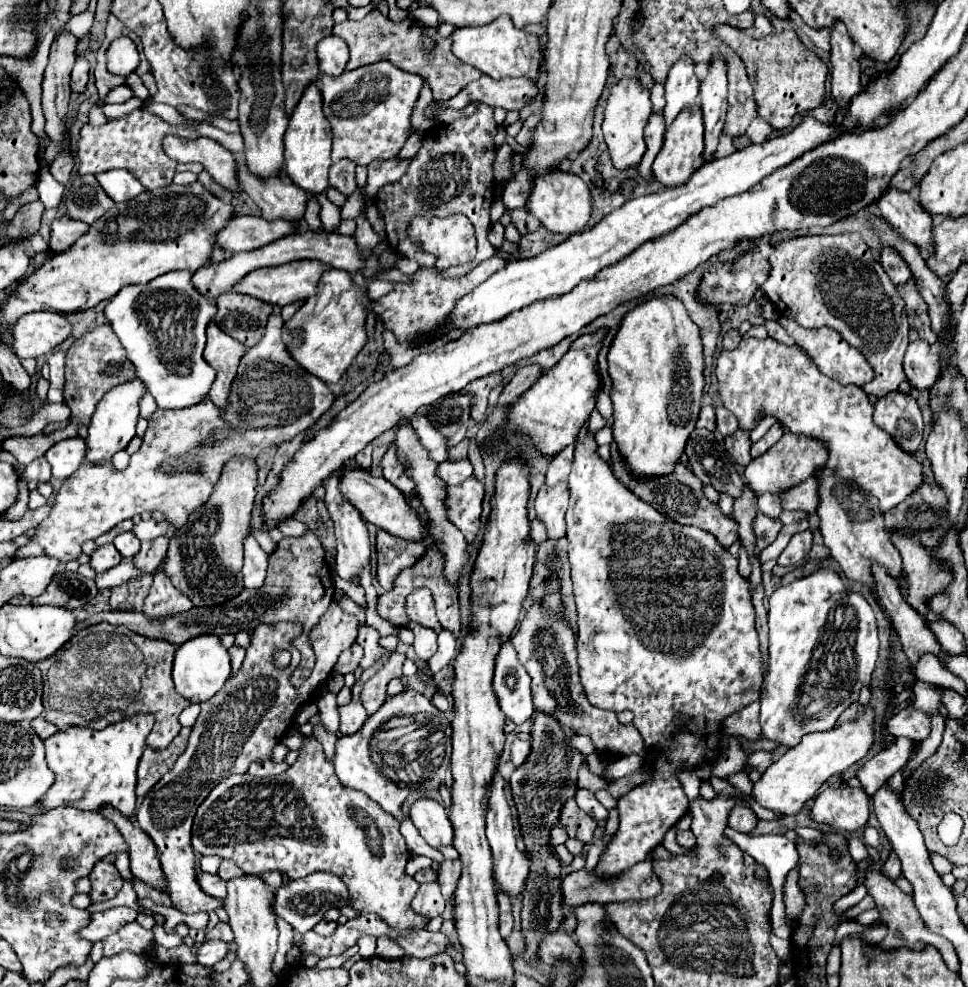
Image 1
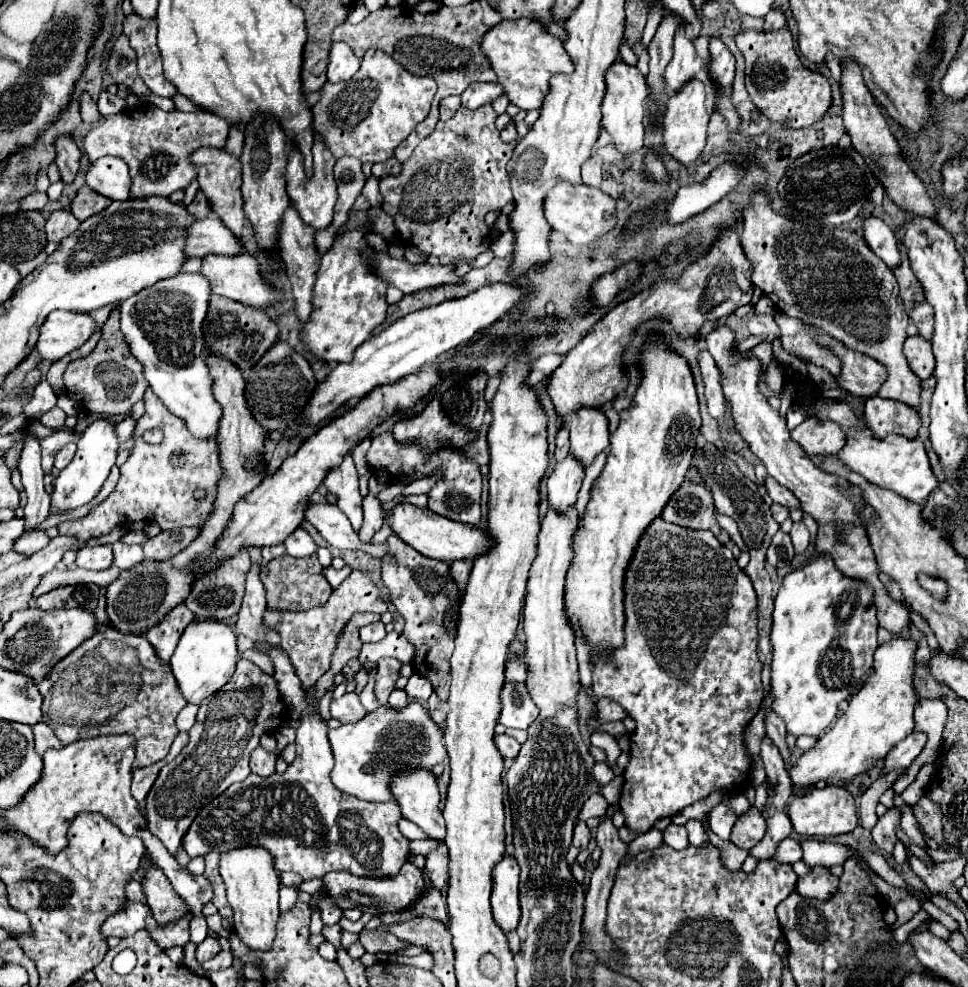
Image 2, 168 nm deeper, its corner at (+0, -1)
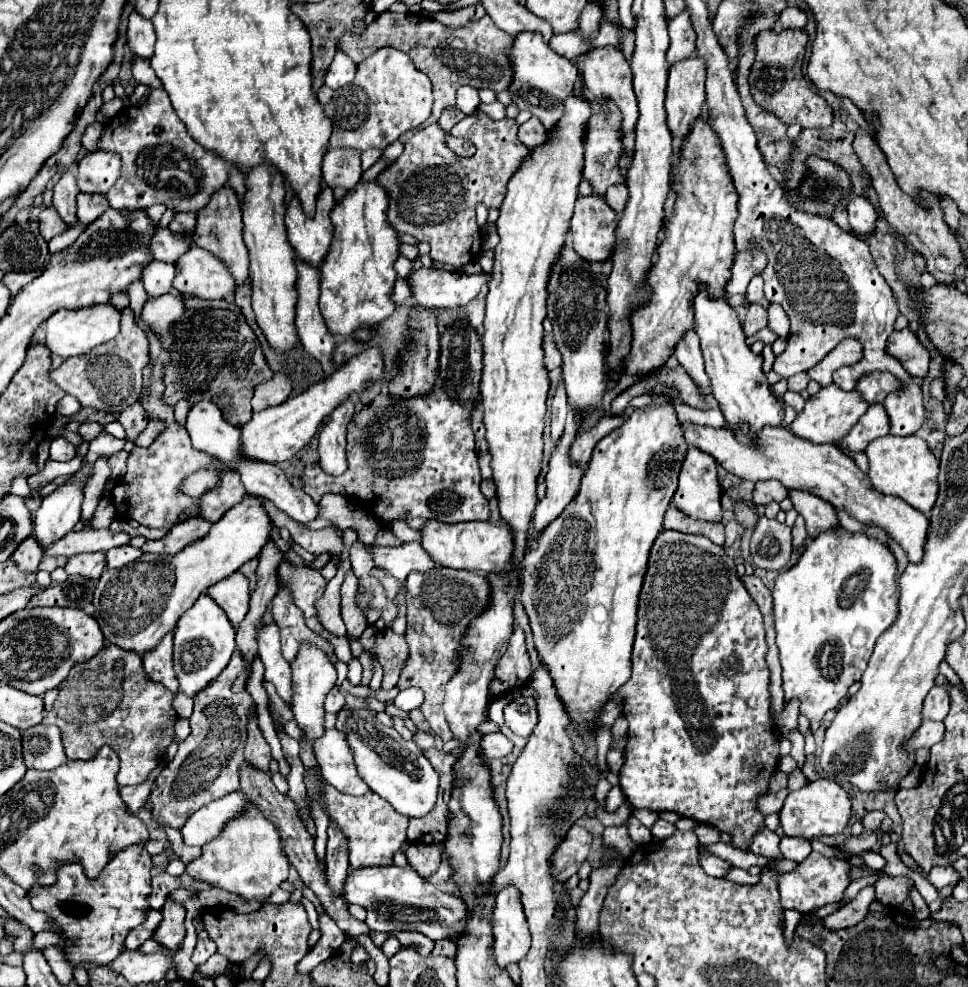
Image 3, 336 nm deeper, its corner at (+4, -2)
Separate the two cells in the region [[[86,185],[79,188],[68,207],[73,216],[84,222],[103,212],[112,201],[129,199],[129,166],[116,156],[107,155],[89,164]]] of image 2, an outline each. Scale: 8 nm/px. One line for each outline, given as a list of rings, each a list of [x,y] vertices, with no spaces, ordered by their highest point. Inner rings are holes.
[[[107,155],[89,164],[86,185],[112,201],[129,199],[129,166],[116,156]]]
[[[84,185],[79,188],[73,197],[68,209],[81,223],[90,218],[90,216],[103,212],[110,204],[112,204],[112,200],[102,196],[102,194],[98,194],[98,192],[94,192],[88,185]]]

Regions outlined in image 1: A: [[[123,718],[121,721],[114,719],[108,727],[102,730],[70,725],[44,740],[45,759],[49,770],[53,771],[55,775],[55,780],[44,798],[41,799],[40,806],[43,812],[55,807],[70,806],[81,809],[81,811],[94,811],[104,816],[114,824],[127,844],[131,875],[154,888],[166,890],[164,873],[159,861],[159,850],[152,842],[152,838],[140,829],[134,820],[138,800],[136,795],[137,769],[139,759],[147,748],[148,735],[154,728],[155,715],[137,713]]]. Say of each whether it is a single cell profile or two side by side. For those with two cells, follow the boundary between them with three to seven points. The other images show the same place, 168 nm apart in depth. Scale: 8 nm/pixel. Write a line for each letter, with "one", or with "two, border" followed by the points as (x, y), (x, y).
A: two, border (97, 811), (104, 804), (111, 804), (124, 815), (133, 818)

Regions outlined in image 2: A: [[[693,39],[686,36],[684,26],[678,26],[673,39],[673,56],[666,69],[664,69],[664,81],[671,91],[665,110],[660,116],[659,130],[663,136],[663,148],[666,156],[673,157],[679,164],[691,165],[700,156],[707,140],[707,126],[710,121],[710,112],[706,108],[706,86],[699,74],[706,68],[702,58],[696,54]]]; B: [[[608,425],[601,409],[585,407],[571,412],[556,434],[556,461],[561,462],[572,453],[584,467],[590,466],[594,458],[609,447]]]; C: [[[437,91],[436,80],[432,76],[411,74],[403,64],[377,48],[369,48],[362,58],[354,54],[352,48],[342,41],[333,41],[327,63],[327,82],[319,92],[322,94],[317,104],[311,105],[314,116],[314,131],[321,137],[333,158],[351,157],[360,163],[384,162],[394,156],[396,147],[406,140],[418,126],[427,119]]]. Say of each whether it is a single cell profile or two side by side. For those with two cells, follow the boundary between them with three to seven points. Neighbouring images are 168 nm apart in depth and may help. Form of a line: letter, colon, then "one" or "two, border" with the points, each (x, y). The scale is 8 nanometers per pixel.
A: two, border (698, 76), (692, 77), (679, 89), (672, 92)
B: two, border (565, 422), (568, 430), (568, 442), (570, 444), (569, 452)
C: two, border (361, 58), (358, 69), (349, 79), (339, 82), (327, 81)

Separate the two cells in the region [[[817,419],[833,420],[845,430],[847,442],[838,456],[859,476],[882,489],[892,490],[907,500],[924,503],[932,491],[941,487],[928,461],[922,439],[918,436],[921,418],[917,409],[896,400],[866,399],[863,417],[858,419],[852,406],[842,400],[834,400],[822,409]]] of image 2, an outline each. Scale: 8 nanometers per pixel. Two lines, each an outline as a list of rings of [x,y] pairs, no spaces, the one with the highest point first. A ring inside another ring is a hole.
[[[878,395],[866,399],[862,418],[871,436],[878,440],[885,440],[886,436],[895,433],[910,439],[919,437],[919,412],[896,400],[879,398]]]
[[[842,400],[832,401],[829,407],[820,411],[817,419],[833,420],[843,427],[847,442],[837,455],[848,466],[848,469],[863,476],[875,486],[892,490],[907,500],[917,503],[924,503],[932,491],[941,487],[938,478],[934,476],[920,437],[910,439],[895,433],[886,436],[885,440],[873,438],[871,431],[865,427],[865,419],[858,419],[852,406]]]

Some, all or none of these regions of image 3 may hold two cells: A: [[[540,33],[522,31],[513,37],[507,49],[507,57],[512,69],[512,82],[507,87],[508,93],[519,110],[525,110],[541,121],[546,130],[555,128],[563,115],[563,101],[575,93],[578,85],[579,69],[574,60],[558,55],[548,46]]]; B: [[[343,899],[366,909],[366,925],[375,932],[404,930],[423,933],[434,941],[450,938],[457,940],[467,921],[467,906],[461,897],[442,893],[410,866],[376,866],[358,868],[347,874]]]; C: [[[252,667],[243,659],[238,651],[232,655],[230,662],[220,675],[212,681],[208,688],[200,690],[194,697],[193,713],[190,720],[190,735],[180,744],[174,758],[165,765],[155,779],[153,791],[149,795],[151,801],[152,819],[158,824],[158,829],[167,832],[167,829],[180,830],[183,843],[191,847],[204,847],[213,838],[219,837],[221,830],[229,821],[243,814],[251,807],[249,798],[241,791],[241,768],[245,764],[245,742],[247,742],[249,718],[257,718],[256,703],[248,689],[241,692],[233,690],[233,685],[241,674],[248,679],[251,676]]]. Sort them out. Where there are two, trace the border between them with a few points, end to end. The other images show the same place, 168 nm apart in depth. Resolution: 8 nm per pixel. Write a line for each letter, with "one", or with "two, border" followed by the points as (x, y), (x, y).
A: one
B: one
C: two, border (240, 790), (236, 789), (198, 808), (183, 823), (180, 829)

